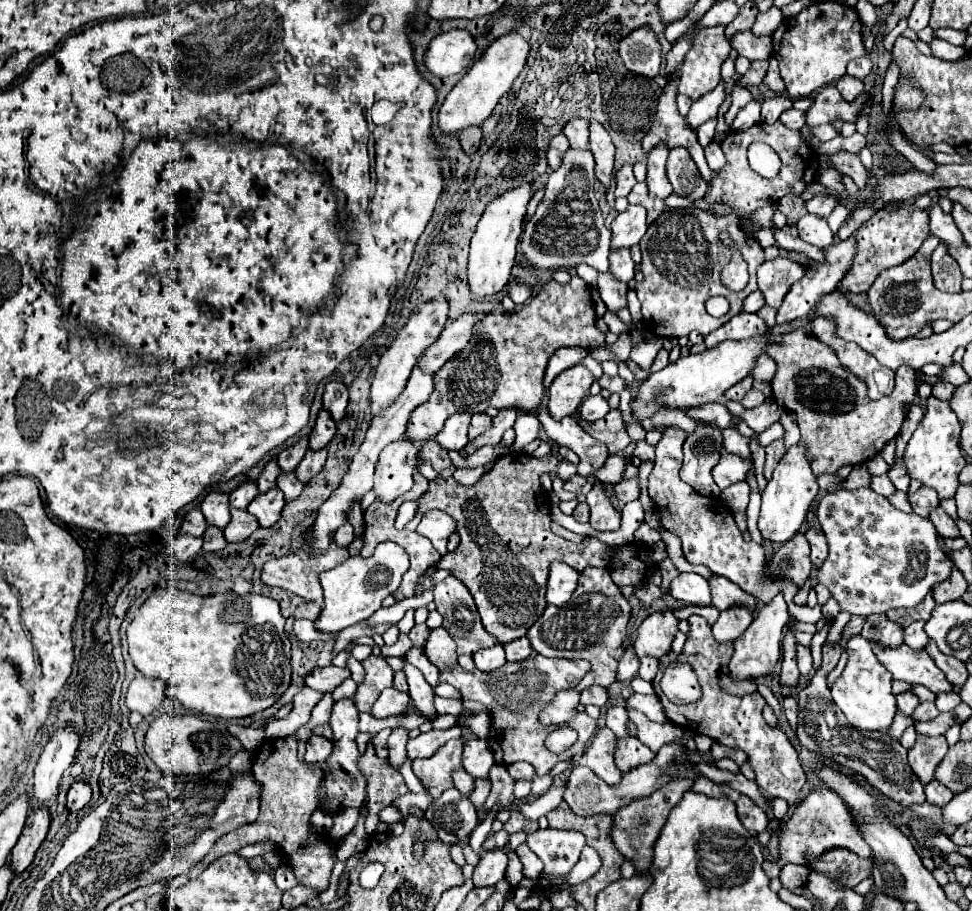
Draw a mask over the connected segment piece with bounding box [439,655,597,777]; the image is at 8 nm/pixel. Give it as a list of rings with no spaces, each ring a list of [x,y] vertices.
[[[531,655],[529,659],[525,659],[521,663],[505,663],[501,669],[491,671],[491,673],[465,671],[459,665],[455,665],[455,669],[441,669],[439,681],[457,687],[461,691],[463,699],[479,701],[491,709],[489,745],[495,753],[495,763],[511,765],[515,761],[527,761],[535,767],[535,773],[541,777],[541,775],[549,773],[555,767],[555,763],[581,755],[587,747],[587,741],[595,735],[597,721],[591,719],[589,715],[579,715],[573,719],[573,727],[579,733],[579,741],[569,751],[555,755],[543,747],[543,739],[555,727],[547,727],[537,721],[537,715],[545,707],[545,703],[549,703],[549,699],[557,691],[565,689],[565,687],[575,687],[589,669],[591,669],[591,663],[583,661],[583,659],[569,661],[569,659],[549,659],[549,657],[541,657],[541,655]]]

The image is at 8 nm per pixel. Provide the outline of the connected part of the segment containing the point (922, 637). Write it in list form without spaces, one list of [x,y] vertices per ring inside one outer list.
[[[915,621],[915,623],[911,623],[909,627],[905,627],[905,631],[903,631],[905,643],[907,643],[911,649],[915,649],[915,651],[925,649],[925,645],[929,643],[929,637],[927,637],[927,633],[923,631],[923,625],[925,625],[925,621]]]

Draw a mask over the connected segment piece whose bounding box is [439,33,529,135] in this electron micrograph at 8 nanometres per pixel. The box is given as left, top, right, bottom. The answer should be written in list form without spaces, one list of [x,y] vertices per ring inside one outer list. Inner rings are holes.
[[[511,33],[511,35],[505,35],[497,41],[493,41],[489,45],[489,49],[463,75],[463,79],[451,89],[451,93],[445,97],[443,105],[439,107],[441,133],[453,135],[469,125],[481,125],[491,115],[497,101],[511,89],[513,81],[525,67],[527,53],[529,53],[529,43],[519,33]]]

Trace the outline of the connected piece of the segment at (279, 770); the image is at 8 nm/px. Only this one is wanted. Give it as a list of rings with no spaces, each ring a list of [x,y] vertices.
[[[289,735],[289,737],[281,737],[281,739],[265,739],[259,745],[259,749],[253,757],[253,773],[255,773],[255,779],[263,785],[261,813],[259,813],[257,821],[243,825],[243,827],[235,829],[233,833],[223,835],[211,847],[211,853],[207,853],[207,857],[203,857],[203,861],[199,861],[189,871],[189,877],[195,879],[199,873],[203,873],[207,869],[209,863],[219,859],[221,855],[239,851],[241,847],[251,845],[251,843],[271,839],[277,843],[281,855],[291,859],[295,877],[301,885],[309,885],[319,893],[325,891],[329,885],[329,877],[331,877],[331,869],[333,869],[335,859],[333,859],[333,851],[327,843],[327,837],[317,833],[309,825],[309,817],[313,815],[313,811],[319,805],[317,793],[319,793],[319,783],[323,779],[323,771],[315,765],[301,763],[297,759],[297,741]]]

